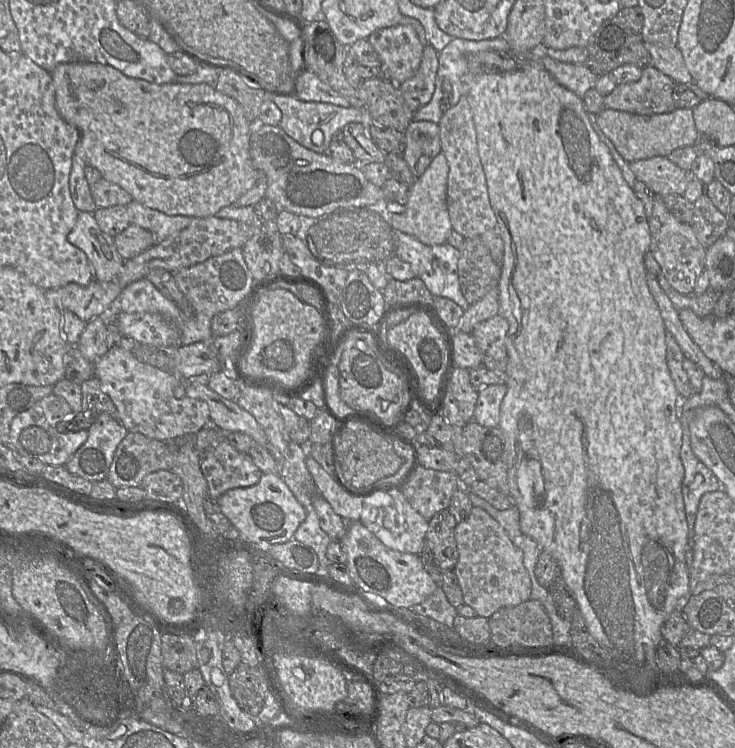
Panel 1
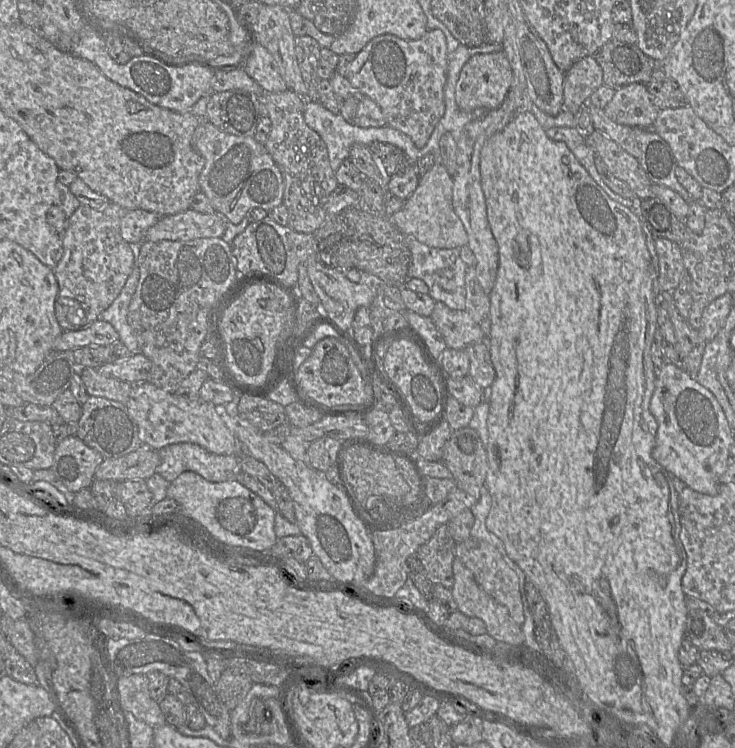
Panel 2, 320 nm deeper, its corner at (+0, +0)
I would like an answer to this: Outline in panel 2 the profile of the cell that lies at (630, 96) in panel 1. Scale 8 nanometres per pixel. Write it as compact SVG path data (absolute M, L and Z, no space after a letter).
M632 83L616 90L603 110L612 121L636 128L651 128L660 112L642 83Z

